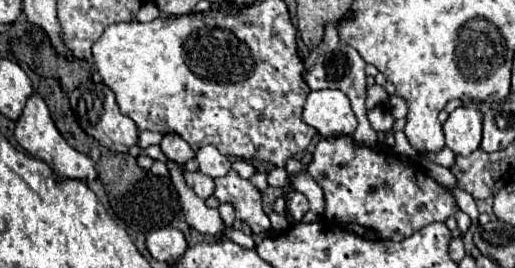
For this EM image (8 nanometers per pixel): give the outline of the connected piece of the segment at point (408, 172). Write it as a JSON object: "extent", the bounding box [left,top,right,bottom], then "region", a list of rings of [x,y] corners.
{"extent":[307,135,457,241],"region":[[[343,135],[335,139],[323,139],[317,143],[313,151],[313,161],[307,165],[307,171],[313,175],[313,179],[321,185],[325,193],[325,217],[333,223],[359,223],[373,227],[379,231],[383,239],[391,241],[403,241],[405,237],[411,237],[417,229],[423,229],[425,225],[433,221],[447,221],[449,215],[457,213],[457,203],[453,195],[449,195],[439,183],[435,183],[425,171],[419,169],[419,181],[417,181],[417,169],[415,165],[401,161],[395,155],[381,155],[377,151],[371,151],[369,147],[355,147],[353,137]]]}

